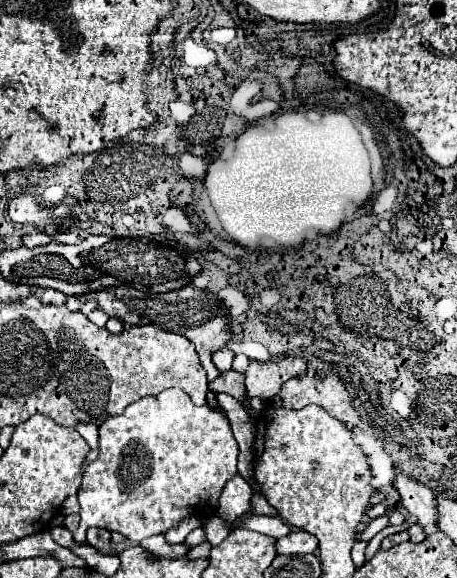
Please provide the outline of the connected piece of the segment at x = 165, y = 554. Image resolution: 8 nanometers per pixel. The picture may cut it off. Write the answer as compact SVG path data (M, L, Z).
M153 536L153 538L147 538L147 540L141 540L139 542L139 546L151 556L157 556L157 558L161 558L161 560L173 560L173 558L181 558L181 556L185 556L187 554L187 550L189 548L185 548L183 544L179 544L179 546L173 546L173 544L167 544L165 542L165 538L163 536Z

